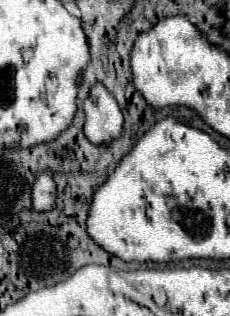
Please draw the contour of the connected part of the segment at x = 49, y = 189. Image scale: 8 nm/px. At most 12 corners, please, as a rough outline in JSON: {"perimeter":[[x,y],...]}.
{"perimeter":[[51,173],[37,175],[31,191],[35,211],[53,209],[57,189]]}

